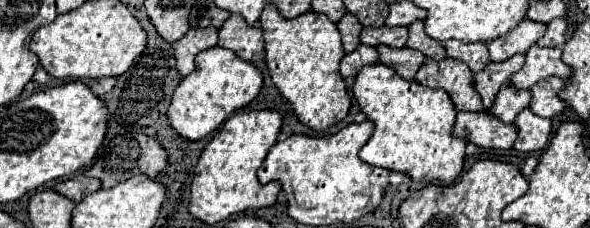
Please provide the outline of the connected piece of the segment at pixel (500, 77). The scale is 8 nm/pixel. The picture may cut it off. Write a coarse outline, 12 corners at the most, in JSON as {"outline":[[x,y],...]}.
{"outline":[[524,55],[488,63],[474,75],[486,109],[524,67]]}

